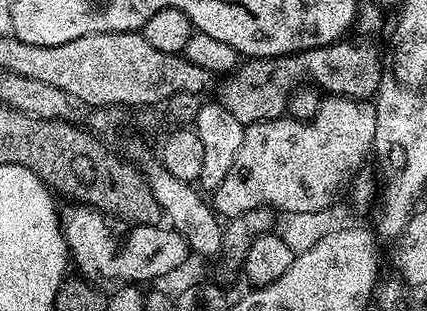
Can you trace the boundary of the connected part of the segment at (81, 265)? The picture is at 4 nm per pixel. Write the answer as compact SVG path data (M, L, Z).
M71 202L59 213L59 224L63 228L63 237L67 243L67 251L70 259L80 277L91 282L99 280L119 280L115 282L143 282L139 280L155 280L158 276L167 276L174 268L179 268L189 257L189 249L185 238L177 234L170 227L159 224L133 224L127 227L115 226L111 228L112 221L98 212L95 208L89 208L85 204Z

